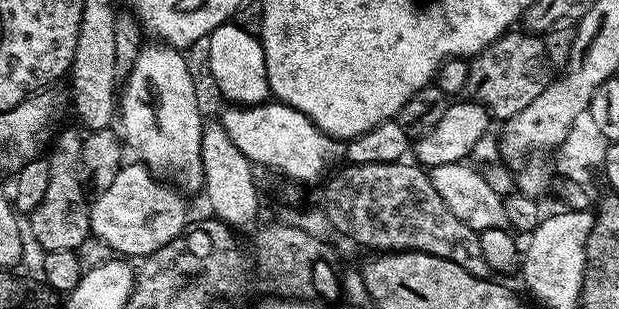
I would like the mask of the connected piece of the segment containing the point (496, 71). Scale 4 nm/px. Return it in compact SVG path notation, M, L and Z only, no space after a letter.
M511 30L469 61L466 83L469 99L481 104L495 121L511 120L524 106L532 106L550 85L552 67L542 39L541 35L525 30Z

